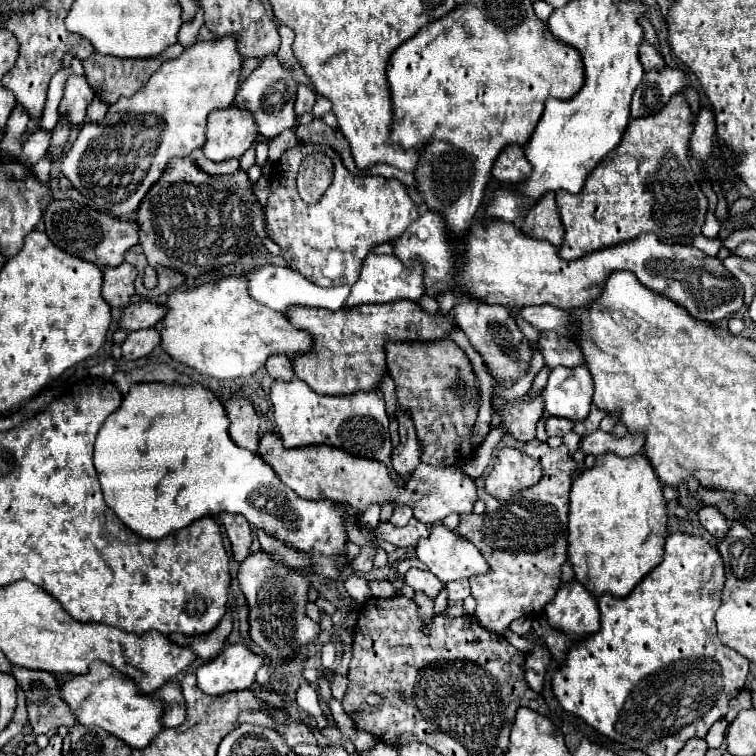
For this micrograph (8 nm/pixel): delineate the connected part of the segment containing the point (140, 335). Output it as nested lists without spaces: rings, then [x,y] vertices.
[[[154,327],[128,333],[126,341],[122,343],[122,357],[126,361],[140,359],[140,357],[148,355],[158,343],[160,343],[160,337],[158,337],[158,331]]]

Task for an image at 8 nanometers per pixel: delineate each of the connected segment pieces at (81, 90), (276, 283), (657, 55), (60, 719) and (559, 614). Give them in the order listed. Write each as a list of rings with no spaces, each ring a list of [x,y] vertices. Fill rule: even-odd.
[[[70,75],[64,87],[64,99],[58,107],[60,113],[66,113],[74,127],[82,125],[86,121],[86,107],[94,99],[94,91],[88,85],[86,77],[82,75]]]
[[[266,265],[260,267],[256,271],[252,271],[248,275],[248,287],[250,287],[250,295],[260,301],[262,305],[274,309],[274,311],[288,311],[288,307],[324,307],[330,311],[336,311],[344,305],[350,287],[342,285],[342,287],[318,287],[310,281],[306,281],[306,277],[302,277],[300,273],[294,273],[294,269],[290,267],[274,267],[274,265]]]
[[[646,41],[640,45],[640,61],[642,61],[642,65],[644,65],[646,71],[662,69],[664,67],[664,57],[662,57],[660,49],[656,45],[646,43]]]
[[[51,695],[46,705],[30,705],[30,725],[36,735],[50,733],[60,726],[70,728],[77,724],[74,715],[66,702],[59,696]],[[64,709],[66,713],[60,713]]]
[[[576,579],[560,583],[554,601],[544,609],[544,615],[552,627],[568,633],[570,639],[580,639],[600,629],[596,597]]]

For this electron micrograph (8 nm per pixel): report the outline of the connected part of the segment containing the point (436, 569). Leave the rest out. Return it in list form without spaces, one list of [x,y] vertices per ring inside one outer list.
[[[438,523],[438,525],[432,527],[430,537],[418,541],[418,545],[416,545],[416,557],[442,583],[450,583],[450,581],[458,581],[458,579],[470,579],[474,575],[490,573],[490,567],[486,565],[486,559],[482,557],[482,553],[478,553],[478,547],[472,541],[464,541],[464,537],[460,537],[456,531],[448,529],[442,523]]]

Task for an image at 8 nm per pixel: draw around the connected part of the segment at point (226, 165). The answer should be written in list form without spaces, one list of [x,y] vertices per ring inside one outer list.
[[[202,149],[194,151],[192,155],[194,155],[194,159],[196,159],[198,167],[200,167],[202,171],[210,173],[210,175],[224,175],[224,173],[234,173],[234,171],[238,169],[238,159],[230,159],[230,161],[214,163],[214,161],[210,161],[210,159],[206,159],[206,157],[204,157]]]

